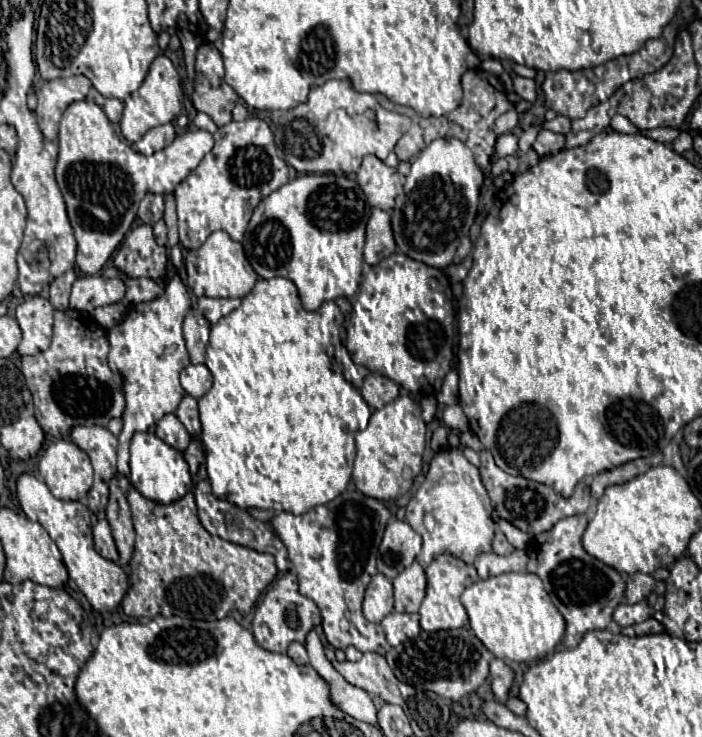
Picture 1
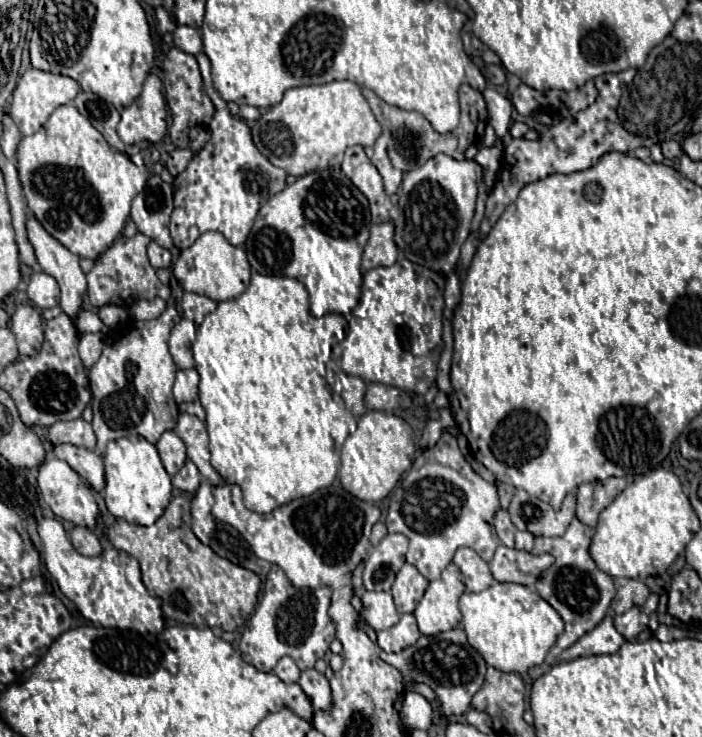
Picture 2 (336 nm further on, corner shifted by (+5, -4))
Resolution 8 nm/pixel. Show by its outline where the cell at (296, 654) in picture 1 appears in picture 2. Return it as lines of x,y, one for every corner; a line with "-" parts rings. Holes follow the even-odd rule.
283,657
283,659
279,659
279,663
275,665
275,669
273,669
273,673
281,679
281,681
285,681
285,683
295,683
295,681
299,681
299,667
295,665
295,661
291,659
291,657

